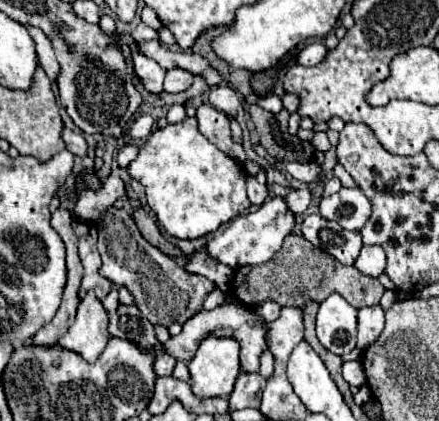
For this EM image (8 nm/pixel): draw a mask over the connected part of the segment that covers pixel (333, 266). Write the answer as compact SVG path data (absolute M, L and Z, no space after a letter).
M289 233L281 251L277 251L267 263L261 265L245 265L237 269L233 281L233 295L245 303L247 307L257 307L263 301L275 301L279 305L303 307L309 299L321 303L331 293L339 293L347 299L355 309L377 305L385 287L375 279L359 273L355 267L347 267L339 263L329 253L313 247L305 237Z

